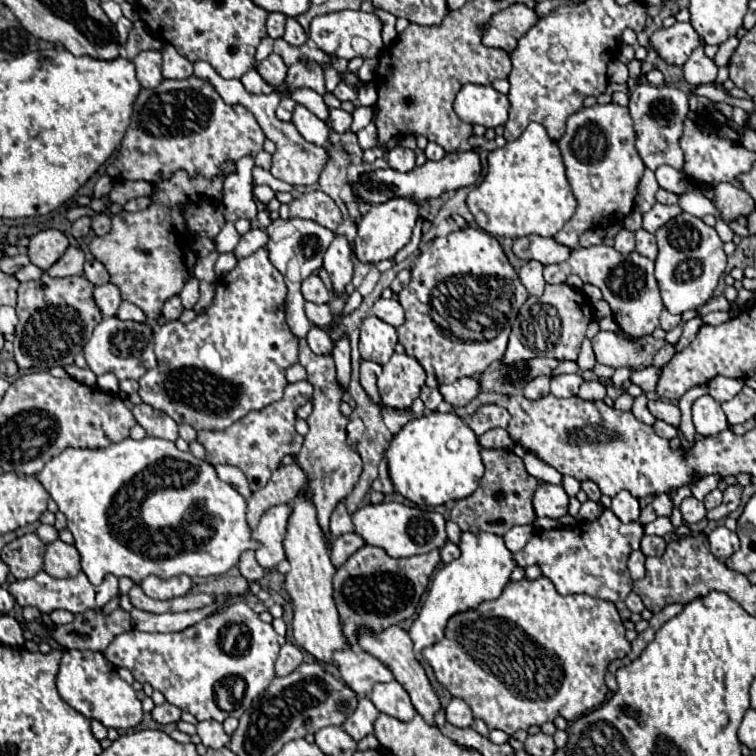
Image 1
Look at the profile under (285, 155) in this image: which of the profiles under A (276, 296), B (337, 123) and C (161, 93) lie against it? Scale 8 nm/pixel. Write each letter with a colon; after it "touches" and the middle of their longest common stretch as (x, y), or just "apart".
A: apart
B: apart
C: touches (231, 104)

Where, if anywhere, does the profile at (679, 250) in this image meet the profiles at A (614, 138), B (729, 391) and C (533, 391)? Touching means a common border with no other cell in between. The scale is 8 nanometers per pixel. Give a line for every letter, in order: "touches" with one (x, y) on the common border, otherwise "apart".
A: apart
B: apart
C: apart

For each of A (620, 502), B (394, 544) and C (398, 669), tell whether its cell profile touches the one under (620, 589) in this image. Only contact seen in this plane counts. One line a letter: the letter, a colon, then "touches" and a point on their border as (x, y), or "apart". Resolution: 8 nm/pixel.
A: touches (620, 519)
B: apart
C: apart

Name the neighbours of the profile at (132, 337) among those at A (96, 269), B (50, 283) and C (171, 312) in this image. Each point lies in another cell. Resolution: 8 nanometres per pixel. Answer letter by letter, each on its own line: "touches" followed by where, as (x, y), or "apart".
A: apart
B: touches (90, 336)
C: apart

